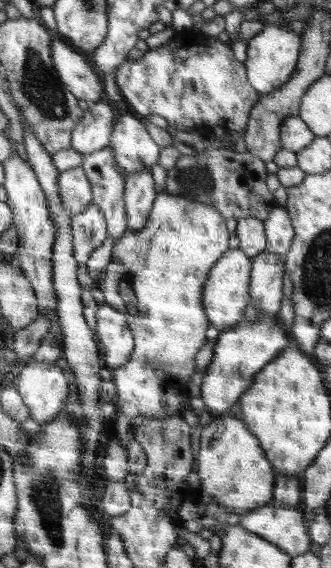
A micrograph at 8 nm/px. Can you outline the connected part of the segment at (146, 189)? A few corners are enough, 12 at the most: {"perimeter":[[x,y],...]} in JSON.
{"perimeter":[[151,169],[125,178],[126,228],[145,226],[157,194]]}

